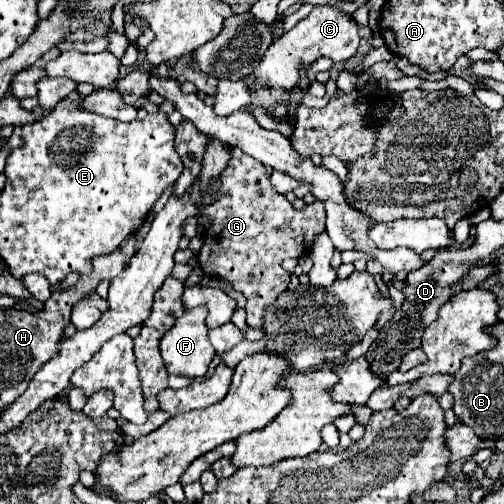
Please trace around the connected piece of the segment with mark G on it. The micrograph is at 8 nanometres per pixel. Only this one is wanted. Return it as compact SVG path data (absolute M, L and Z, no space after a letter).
M230 146L228 166L218 178L208 182L206 192L202 190L202 182L198 178L192 184L192 202L200 204L204 194L214 198L210 204L198 206L200 214L210 220L210 226L204 232L204 246L198 254L199 266L204 274L206 272L234 284L234 288L250 300L248 324L252 328L262 328L264 312L288 288L290 272L282 268L282 260L308 254L314 238L326 232L324 202L316 200L308 208L296 210L286 196L282 196L298 186L300 180L296 182L296 178L292 178L288 172L272 172L270 166L264 166L234 146Z

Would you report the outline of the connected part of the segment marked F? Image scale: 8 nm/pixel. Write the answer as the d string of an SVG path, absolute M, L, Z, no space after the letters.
M204 306L186 310L184 316L180 316L176 320L176 324L160 340L160 352L162 352L162 358L164 358L166 370L170 374L184 374L184 376L192 376L192 378L206 374L208 364L212 362L212 358L216 354L216 350L212 348L210 338L208 338L206 316L208 316L208 308L204 308Z

